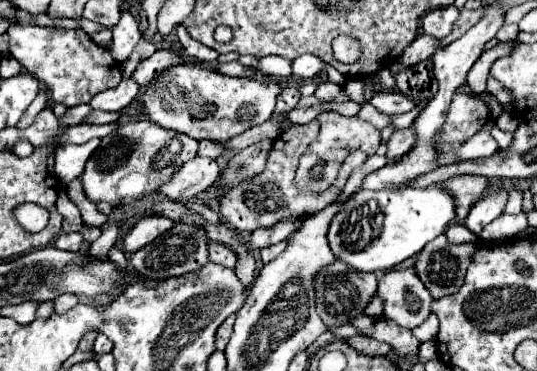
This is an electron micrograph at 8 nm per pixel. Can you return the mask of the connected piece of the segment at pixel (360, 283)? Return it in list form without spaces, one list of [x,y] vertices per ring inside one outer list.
[[[337,261],[321,269],[321,273],[315,277],[315,291],[317,291],[317,313],[323,319],[323,323],[329,329],[333,329],[347,325],[357,315],[365,313],[365,307],[377,293],[377,277],[373,273],[357,273],[355,269],[349,269],[343,261]]]

